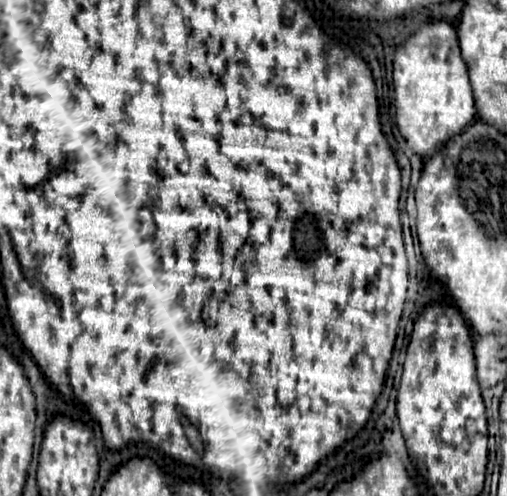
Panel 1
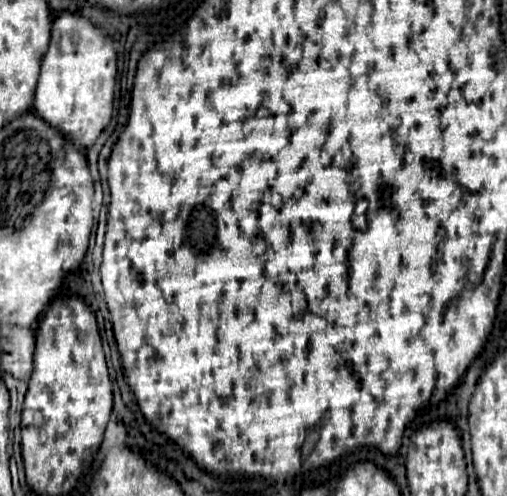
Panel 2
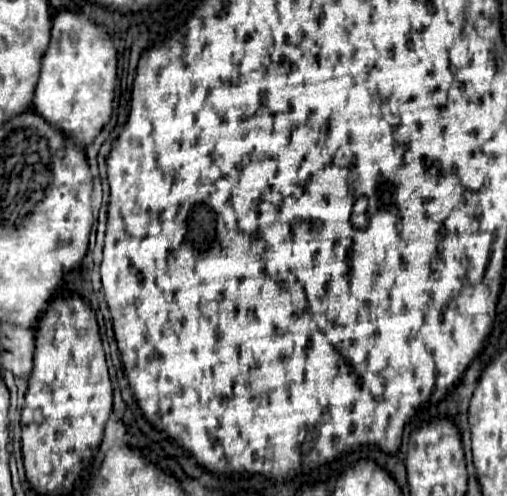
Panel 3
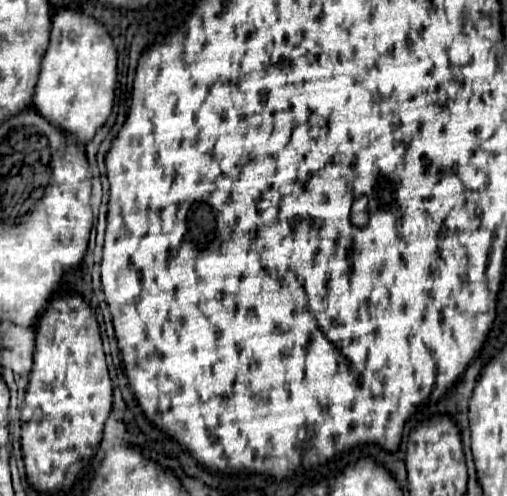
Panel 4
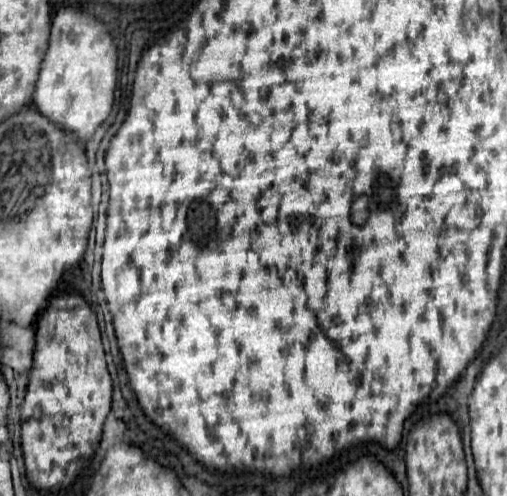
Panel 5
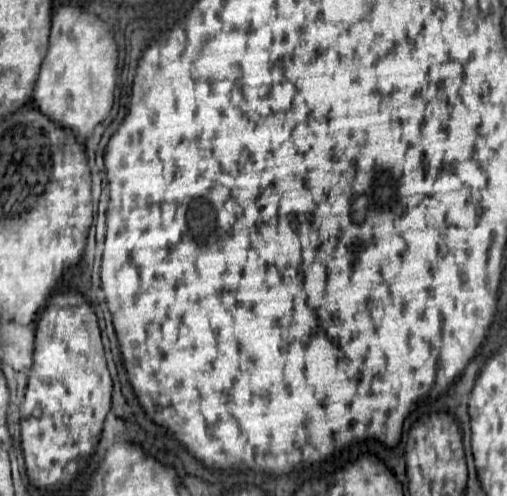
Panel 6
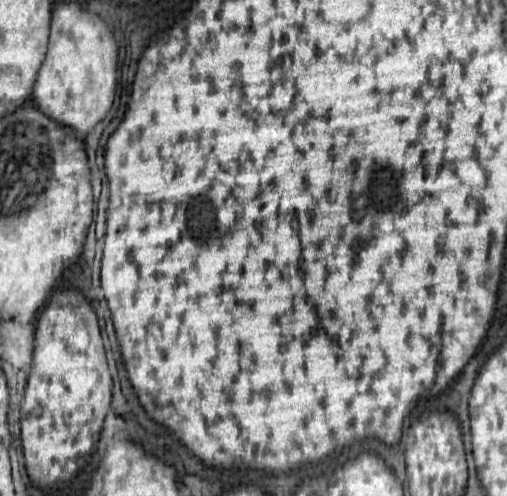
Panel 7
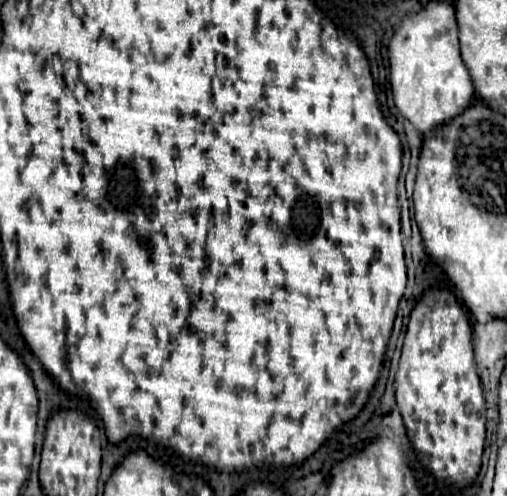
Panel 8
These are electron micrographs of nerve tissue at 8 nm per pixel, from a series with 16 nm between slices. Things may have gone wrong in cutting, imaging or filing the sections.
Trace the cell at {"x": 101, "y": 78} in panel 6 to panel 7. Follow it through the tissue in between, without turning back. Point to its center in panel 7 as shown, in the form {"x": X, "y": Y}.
{"x": 76, "y": 86}

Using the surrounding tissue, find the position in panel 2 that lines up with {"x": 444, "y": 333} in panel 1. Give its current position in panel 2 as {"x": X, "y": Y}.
{"x": 64, "y": 327}

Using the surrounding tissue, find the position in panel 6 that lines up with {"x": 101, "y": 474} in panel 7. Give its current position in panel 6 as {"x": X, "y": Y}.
{"x": 101, "y": 474}

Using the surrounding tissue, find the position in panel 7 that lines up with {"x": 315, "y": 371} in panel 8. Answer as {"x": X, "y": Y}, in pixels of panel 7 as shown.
{"x": 191, "y": 371}

